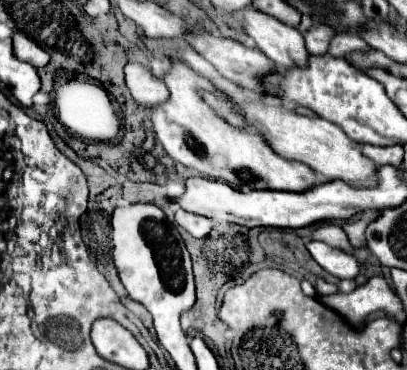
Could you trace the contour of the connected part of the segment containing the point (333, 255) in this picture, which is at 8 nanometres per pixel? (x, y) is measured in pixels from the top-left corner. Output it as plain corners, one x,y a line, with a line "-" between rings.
310,241
308,245
310,255
334,277
338,279
356,279
360,273
358,259
342,249
334,249
322,241

